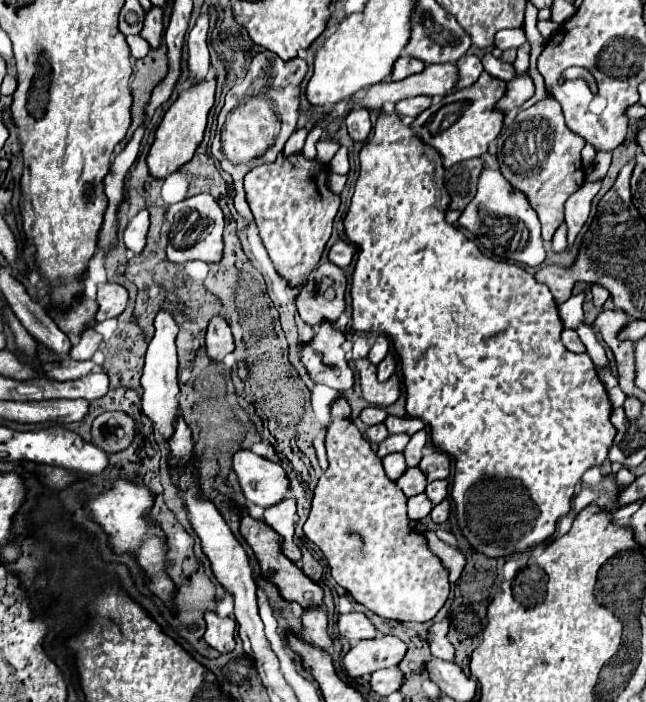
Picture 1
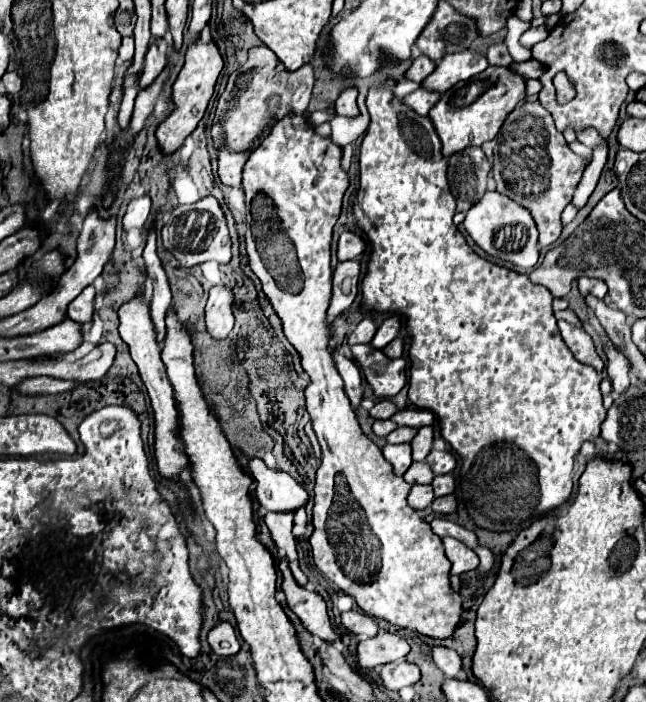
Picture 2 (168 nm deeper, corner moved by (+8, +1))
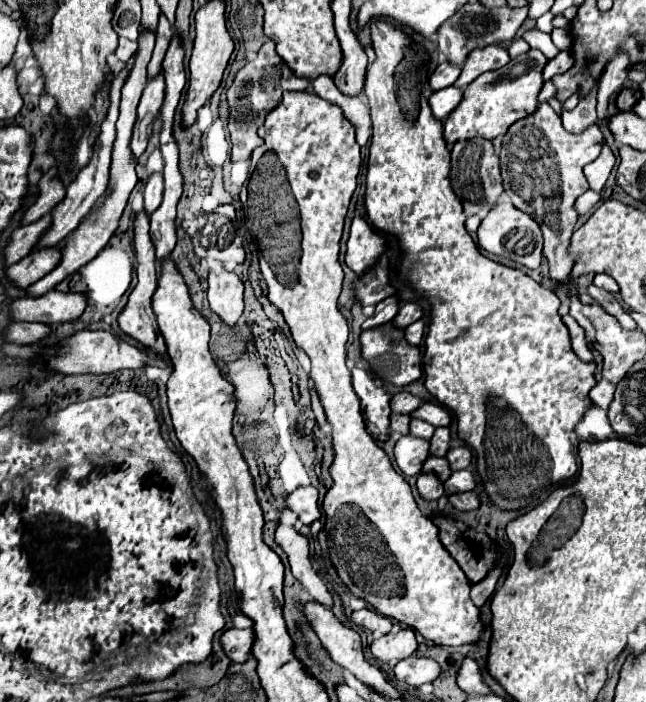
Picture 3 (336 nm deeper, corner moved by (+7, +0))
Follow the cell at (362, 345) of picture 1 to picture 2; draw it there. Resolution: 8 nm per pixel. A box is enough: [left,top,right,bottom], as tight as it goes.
[349,318,377,346]

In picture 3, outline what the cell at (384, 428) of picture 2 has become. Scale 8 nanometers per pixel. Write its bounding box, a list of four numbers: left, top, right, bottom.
[390,413,410,435]

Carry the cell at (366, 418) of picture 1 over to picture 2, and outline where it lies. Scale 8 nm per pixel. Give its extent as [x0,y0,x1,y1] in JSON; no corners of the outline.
[371,400,397,420]

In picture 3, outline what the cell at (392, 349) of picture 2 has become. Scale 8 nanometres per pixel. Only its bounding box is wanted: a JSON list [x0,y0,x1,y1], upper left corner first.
[406,321,424,345]

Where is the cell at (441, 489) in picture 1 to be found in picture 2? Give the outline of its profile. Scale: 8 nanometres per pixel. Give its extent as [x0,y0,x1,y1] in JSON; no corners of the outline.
[433,474,455,496]

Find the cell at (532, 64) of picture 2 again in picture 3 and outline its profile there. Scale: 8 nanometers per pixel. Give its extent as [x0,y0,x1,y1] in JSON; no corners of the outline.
[544,51,572,81]

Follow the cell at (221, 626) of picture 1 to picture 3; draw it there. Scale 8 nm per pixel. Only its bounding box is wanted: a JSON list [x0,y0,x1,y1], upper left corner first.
[220,629,254,663]

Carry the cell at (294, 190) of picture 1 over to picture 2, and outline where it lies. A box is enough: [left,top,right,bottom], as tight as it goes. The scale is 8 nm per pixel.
[243,114,463,638]

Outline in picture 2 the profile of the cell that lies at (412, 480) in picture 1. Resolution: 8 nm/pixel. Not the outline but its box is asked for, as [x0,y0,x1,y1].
[403,462,435,484]

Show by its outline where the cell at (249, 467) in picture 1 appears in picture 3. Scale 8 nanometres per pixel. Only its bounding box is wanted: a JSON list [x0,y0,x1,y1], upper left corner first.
[284,485,320,525]

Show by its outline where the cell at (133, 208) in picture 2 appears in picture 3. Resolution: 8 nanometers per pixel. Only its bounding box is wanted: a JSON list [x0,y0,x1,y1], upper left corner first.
[144,175,164,213]

